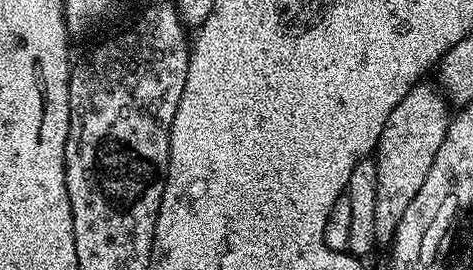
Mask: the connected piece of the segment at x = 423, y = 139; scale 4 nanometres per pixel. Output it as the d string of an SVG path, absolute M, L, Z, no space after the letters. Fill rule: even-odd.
M412 86L401 104L397 104L393 112L389 112L385 128L381 128L379 142L373 151L377 168L377 205L373 207L376 243L394 242L397 224L401 224L405 208L413 204L413 196L417 196L421 184L425 184L425 176L429 176L429 168L433 168L433 156L437 156L437 148L441 148L445 132L451 123L453 114L452 111L447 111L449 103L443 91L431 86Z

